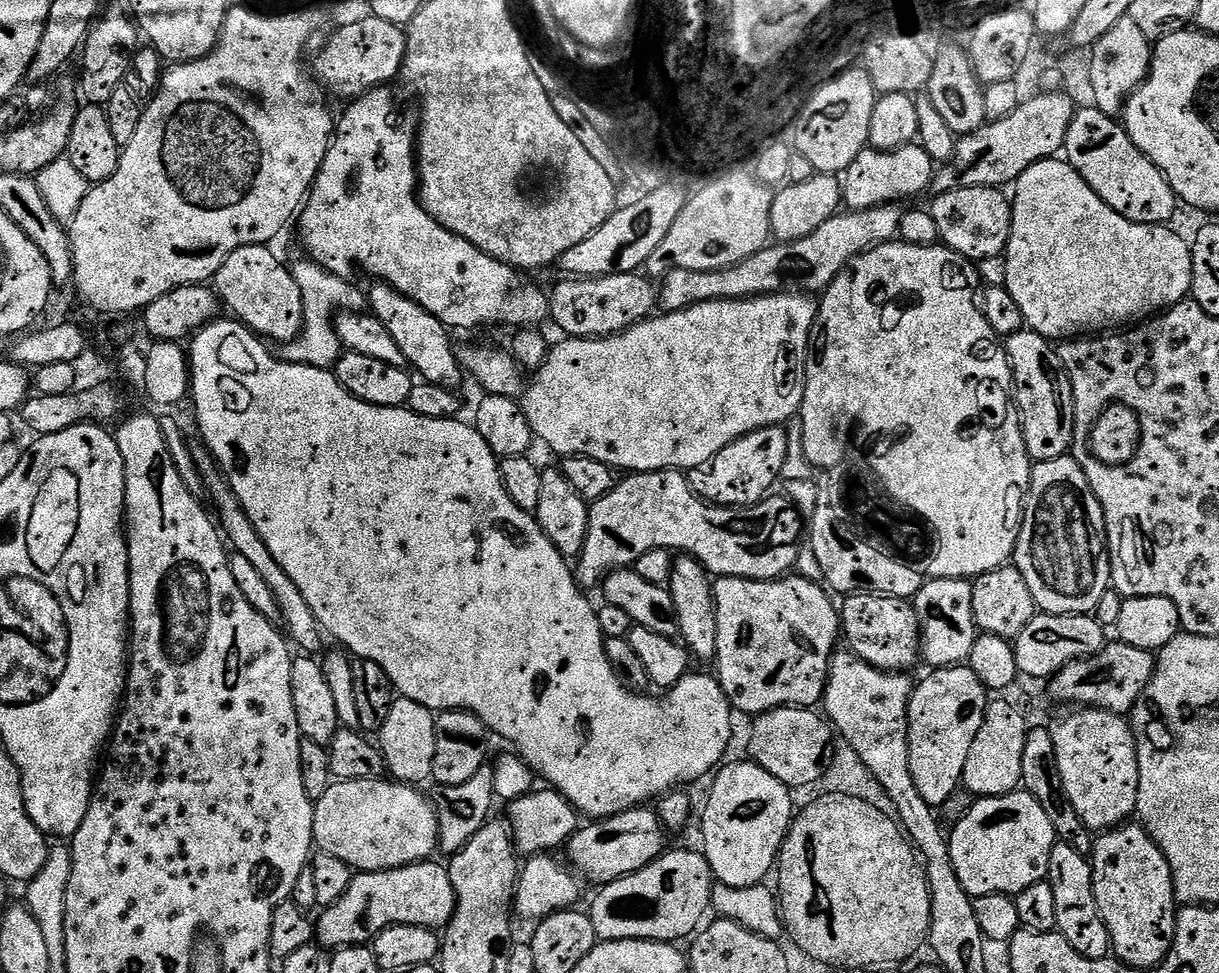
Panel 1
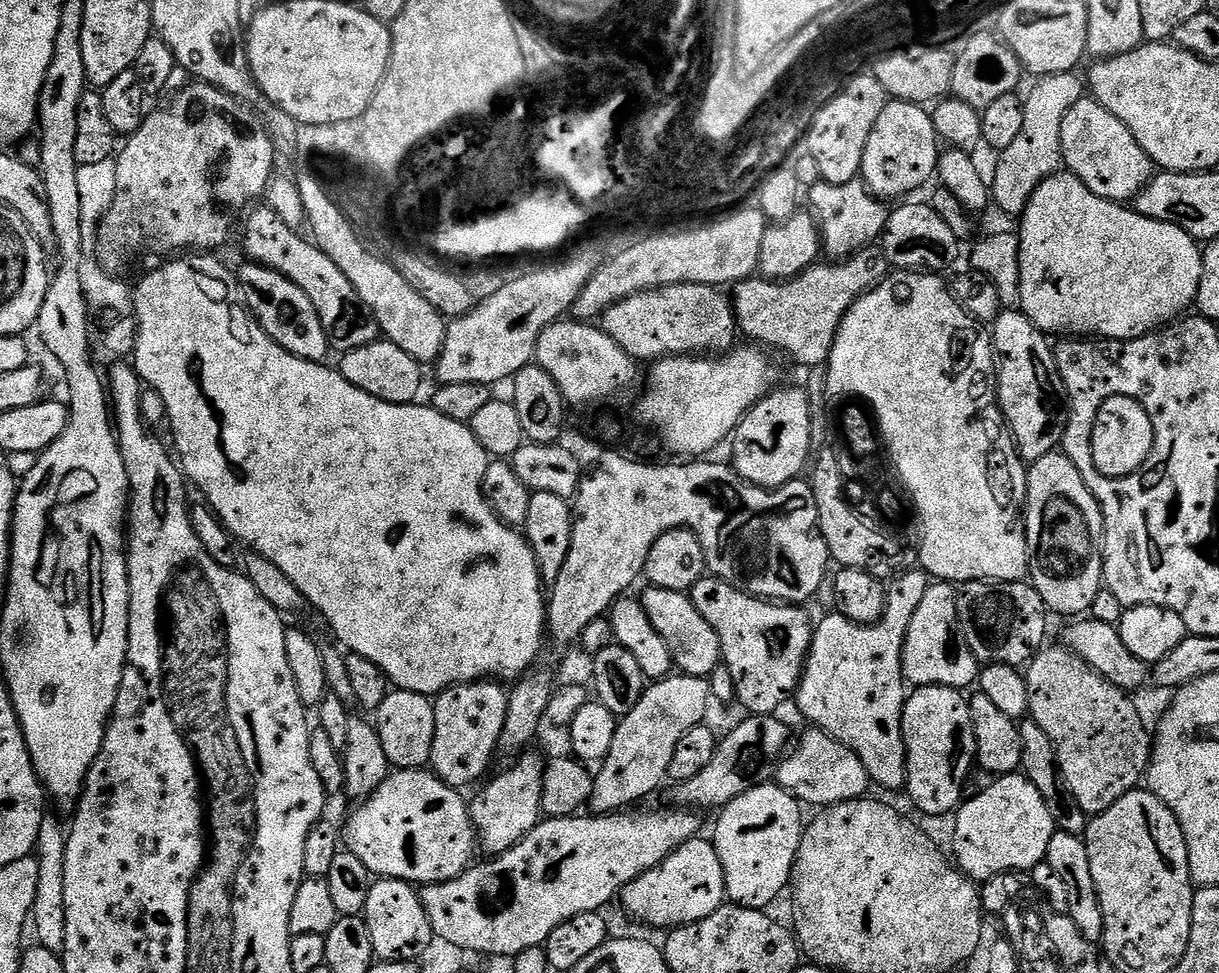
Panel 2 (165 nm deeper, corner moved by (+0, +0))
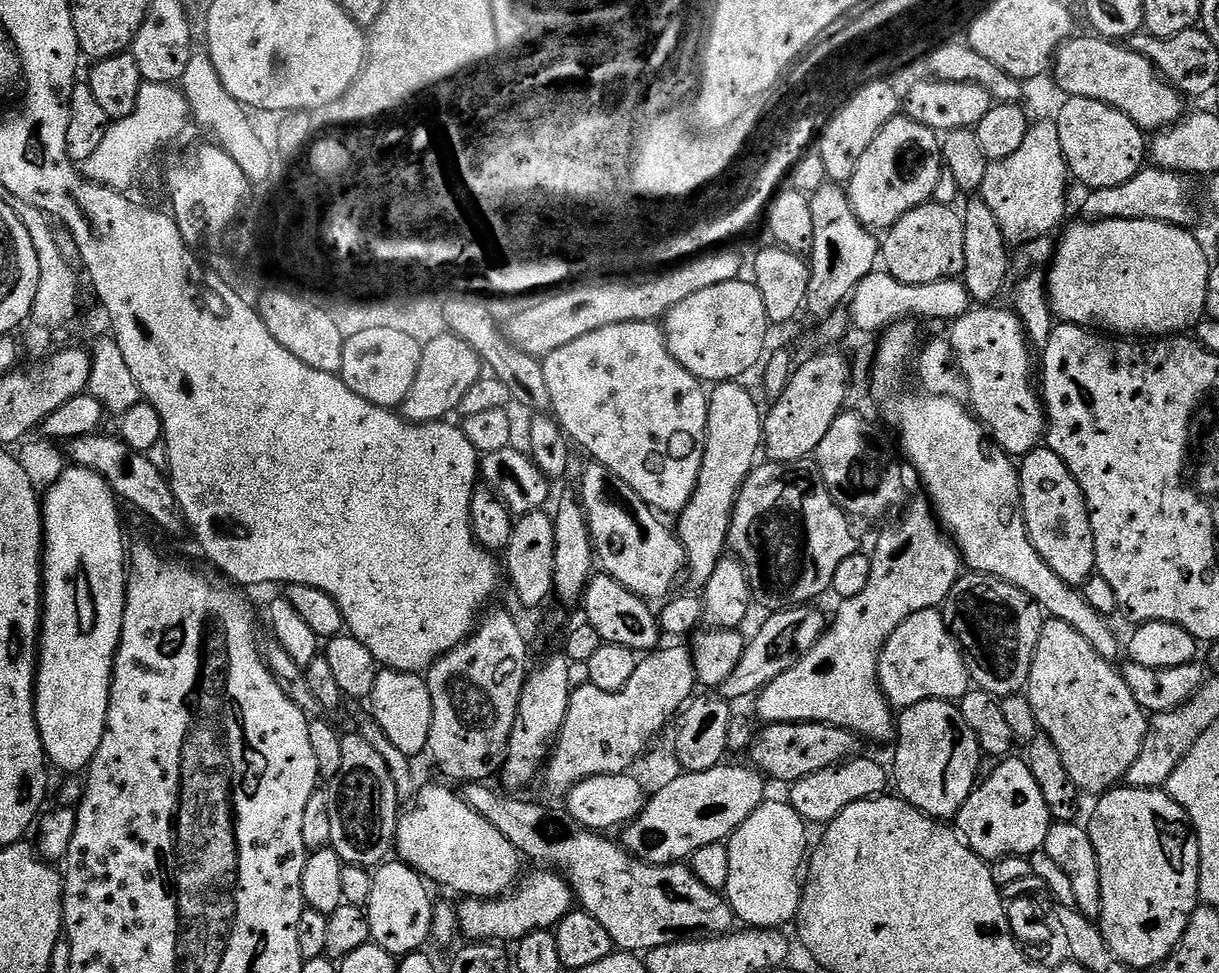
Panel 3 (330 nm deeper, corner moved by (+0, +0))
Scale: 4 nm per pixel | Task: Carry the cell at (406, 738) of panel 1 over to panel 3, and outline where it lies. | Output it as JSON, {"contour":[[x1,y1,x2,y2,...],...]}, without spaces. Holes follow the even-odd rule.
{"contour":[[393,668,377,671,374,690,370,697,372,717,382,726,382,734,409,758,423,753,430,738,430,722,434,722,434,702,430,702,428,681,414,672,399,672]]}

